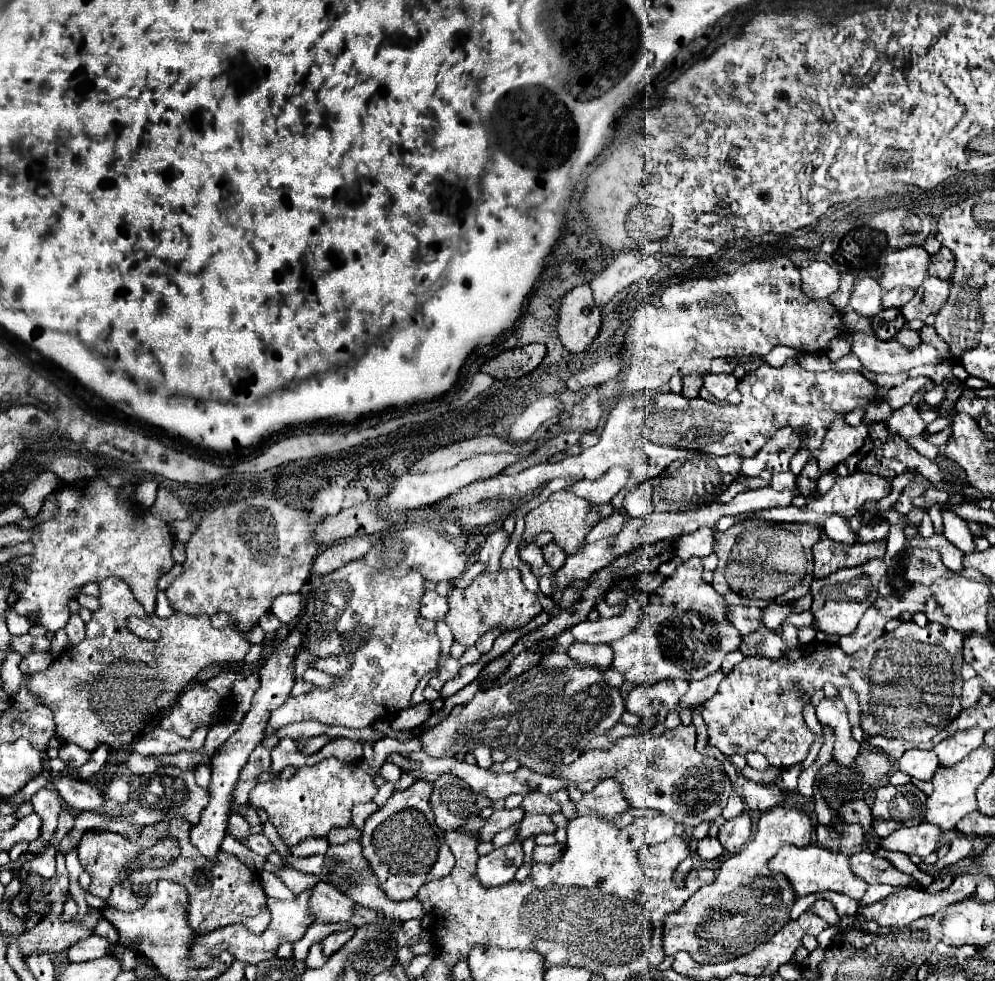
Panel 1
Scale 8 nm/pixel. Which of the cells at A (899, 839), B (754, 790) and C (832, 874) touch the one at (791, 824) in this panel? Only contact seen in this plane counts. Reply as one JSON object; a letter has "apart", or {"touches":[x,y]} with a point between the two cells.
{"A":"apart","B":{"touches":[770,809]},"C":{"touches":[781,875]}}

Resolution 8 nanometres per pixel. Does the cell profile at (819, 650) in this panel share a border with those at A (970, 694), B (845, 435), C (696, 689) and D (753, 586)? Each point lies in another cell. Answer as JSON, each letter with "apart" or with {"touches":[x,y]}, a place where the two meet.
{"A":{"touches":[959,696]},"B":"apart","C":{"touches":[715,691]},"D":"apart"}

